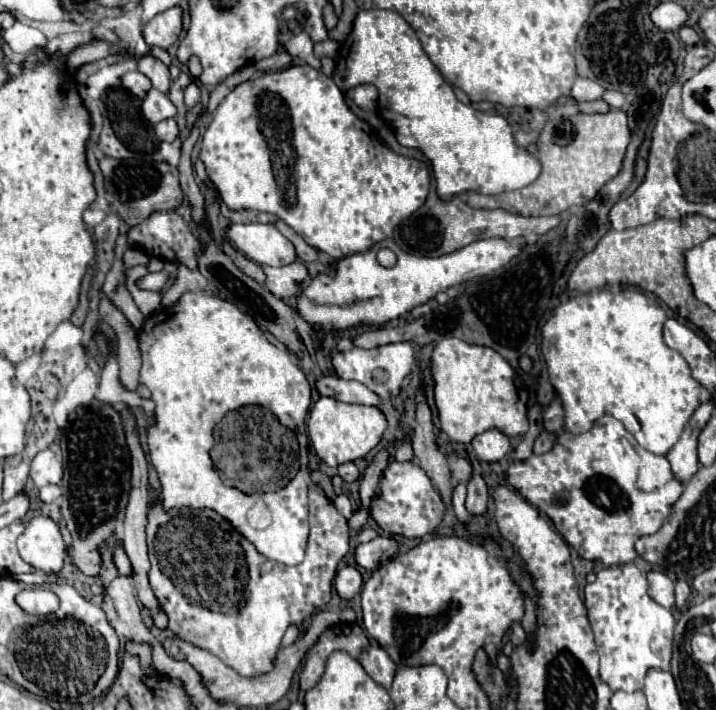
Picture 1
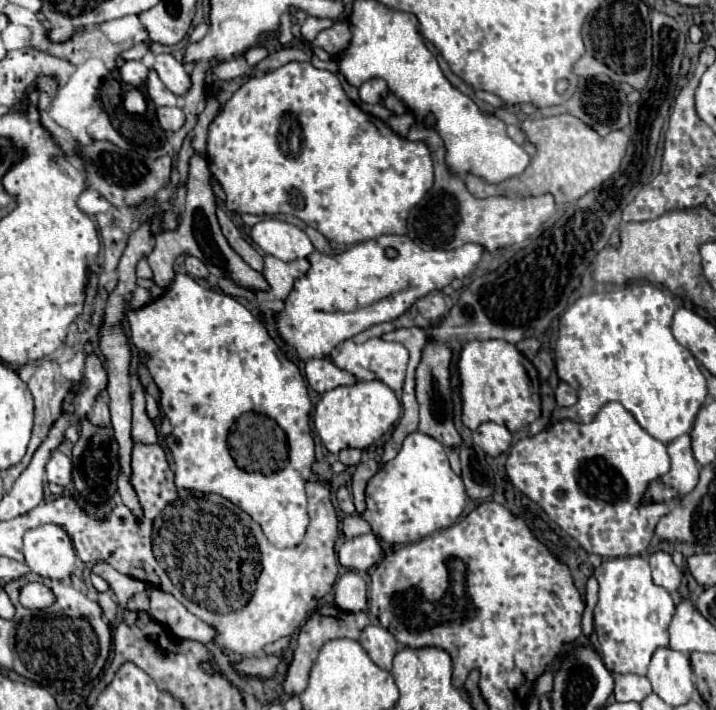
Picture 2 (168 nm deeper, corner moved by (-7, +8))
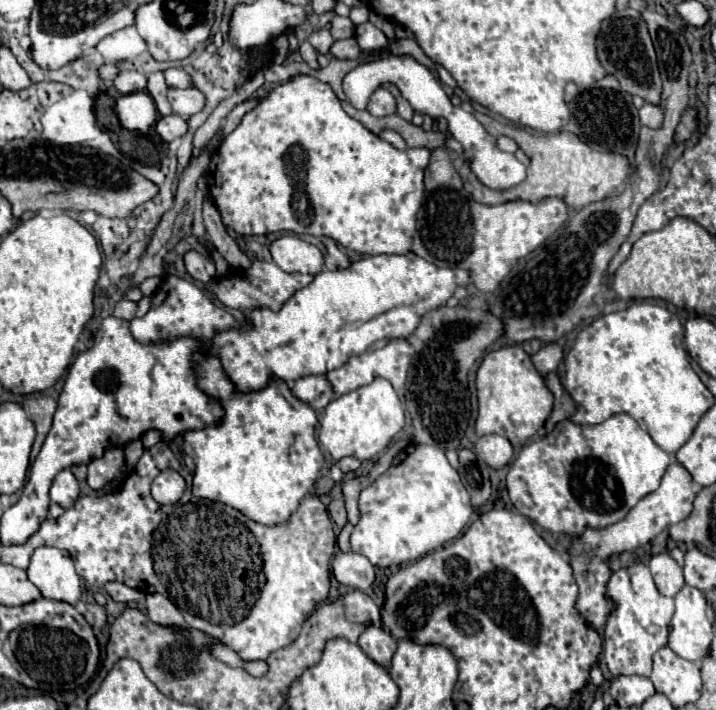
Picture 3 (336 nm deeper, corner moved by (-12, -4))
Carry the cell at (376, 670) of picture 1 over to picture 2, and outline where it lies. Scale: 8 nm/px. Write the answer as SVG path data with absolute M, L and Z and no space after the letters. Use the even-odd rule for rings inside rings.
M367 626L361 632L359 644L365 648L365 652L369 654L369 658L383 670L391 670L393 668L393 658L399 650L397 640L391 636L391 632L387 632L383 626Z

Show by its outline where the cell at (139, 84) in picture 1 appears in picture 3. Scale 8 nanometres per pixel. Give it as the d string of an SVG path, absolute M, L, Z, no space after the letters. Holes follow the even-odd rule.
M120 70L118 76L114 78L114 86L120 94L146 90L146 76L136 70Z

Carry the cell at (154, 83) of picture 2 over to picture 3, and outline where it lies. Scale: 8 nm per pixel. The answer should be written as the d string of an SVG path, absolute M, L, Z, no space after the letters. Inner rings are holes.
M154 72L148 76L148 94L154 98L154 104L158 108L158 112L162 116L168 116L172 114L170 110L170 102L166 98L166 82L164 82L164 74L162 72Z

